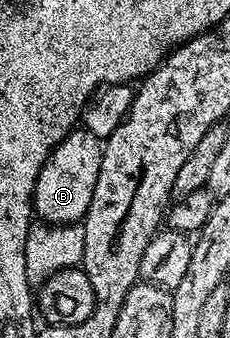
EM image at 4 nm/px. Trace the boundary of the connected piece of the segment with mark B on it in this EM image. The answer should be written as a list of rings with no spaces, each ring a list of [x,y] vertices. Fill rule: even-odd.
[[[88,131],[69,133],[54,147],[39,171],[33,192],[33,208],[42,222],[68,225],[84,218],[91,203],[91,191],[95,191],[95,179],[99,179],[102,148],[102,138],[92,137]]]

